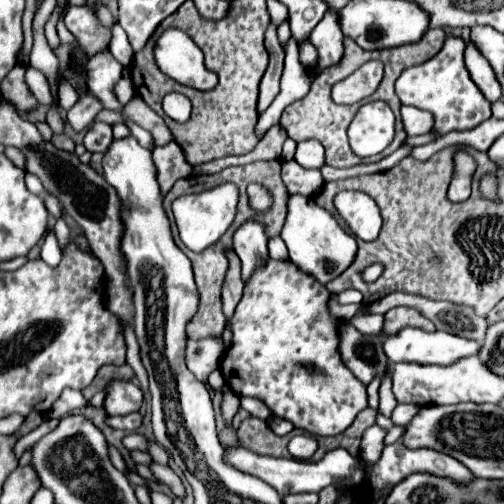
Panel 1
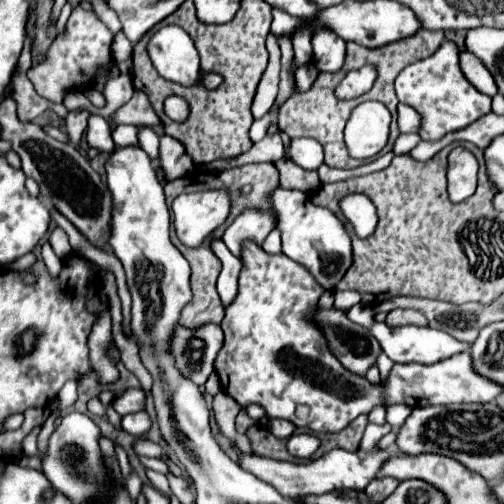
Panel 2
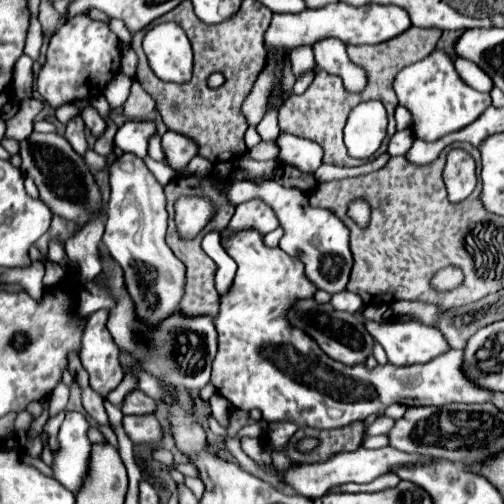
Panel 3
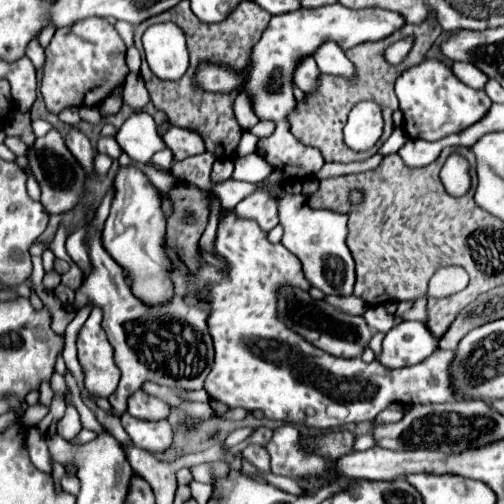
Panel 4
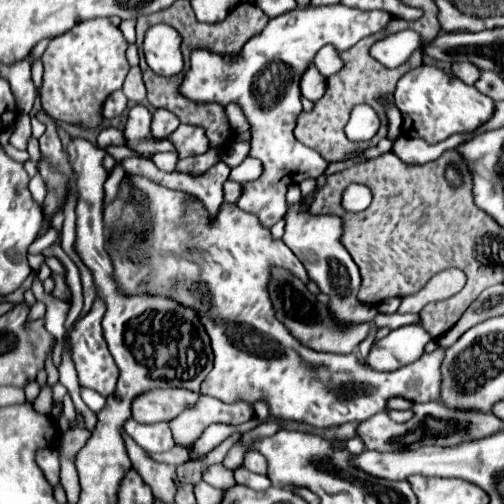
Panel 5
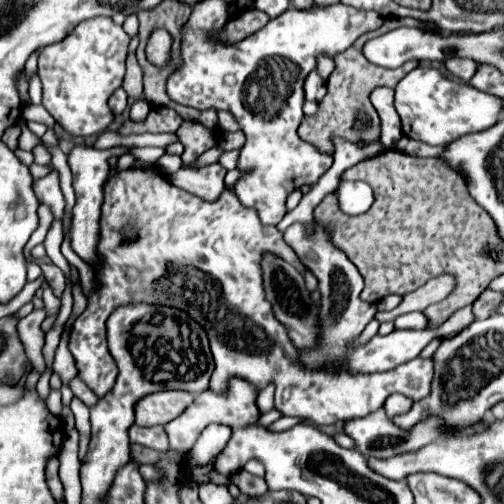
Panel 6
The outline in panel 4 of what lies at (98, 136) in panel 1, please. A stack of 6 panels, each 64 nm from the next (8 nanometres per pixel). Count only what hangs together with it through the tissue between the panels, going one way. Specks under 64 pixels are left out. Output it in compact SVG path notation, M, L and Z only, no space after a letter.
M82 106L80 108L80 118L84 122L90 122L90 124L100 124L100 120L102 120L96 106Z

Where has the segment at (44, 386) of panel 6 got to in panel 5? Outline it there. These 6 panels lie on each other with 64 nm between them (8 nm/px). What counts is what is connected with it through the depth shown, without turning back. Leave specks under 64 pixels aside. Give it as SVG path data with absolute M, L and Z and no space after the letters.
M50 388L40 390L40 396L34 400L34 410L38 414L50 416L50 412L52 412L52 392L50 392Z

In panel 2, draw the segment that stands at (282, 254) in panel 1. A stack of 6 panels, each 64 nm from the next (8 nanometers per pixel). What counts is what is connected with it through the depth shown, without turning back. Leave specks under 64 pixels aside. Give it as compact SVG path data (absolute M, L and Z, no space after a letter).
M275 228L263 242L262 248L270 254L282 253L280 231Z

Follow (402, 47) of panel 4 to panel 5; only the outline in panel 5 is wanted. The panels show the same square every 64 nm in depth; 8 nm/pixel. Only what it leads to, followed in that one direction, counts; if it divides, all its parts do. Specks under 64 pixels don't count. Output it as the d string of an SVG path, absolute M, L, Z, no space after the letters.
M402 30L374 44L370 48L370 54L386 68L398 68L410 58L416 48L420 48L420 36L414 30Z

